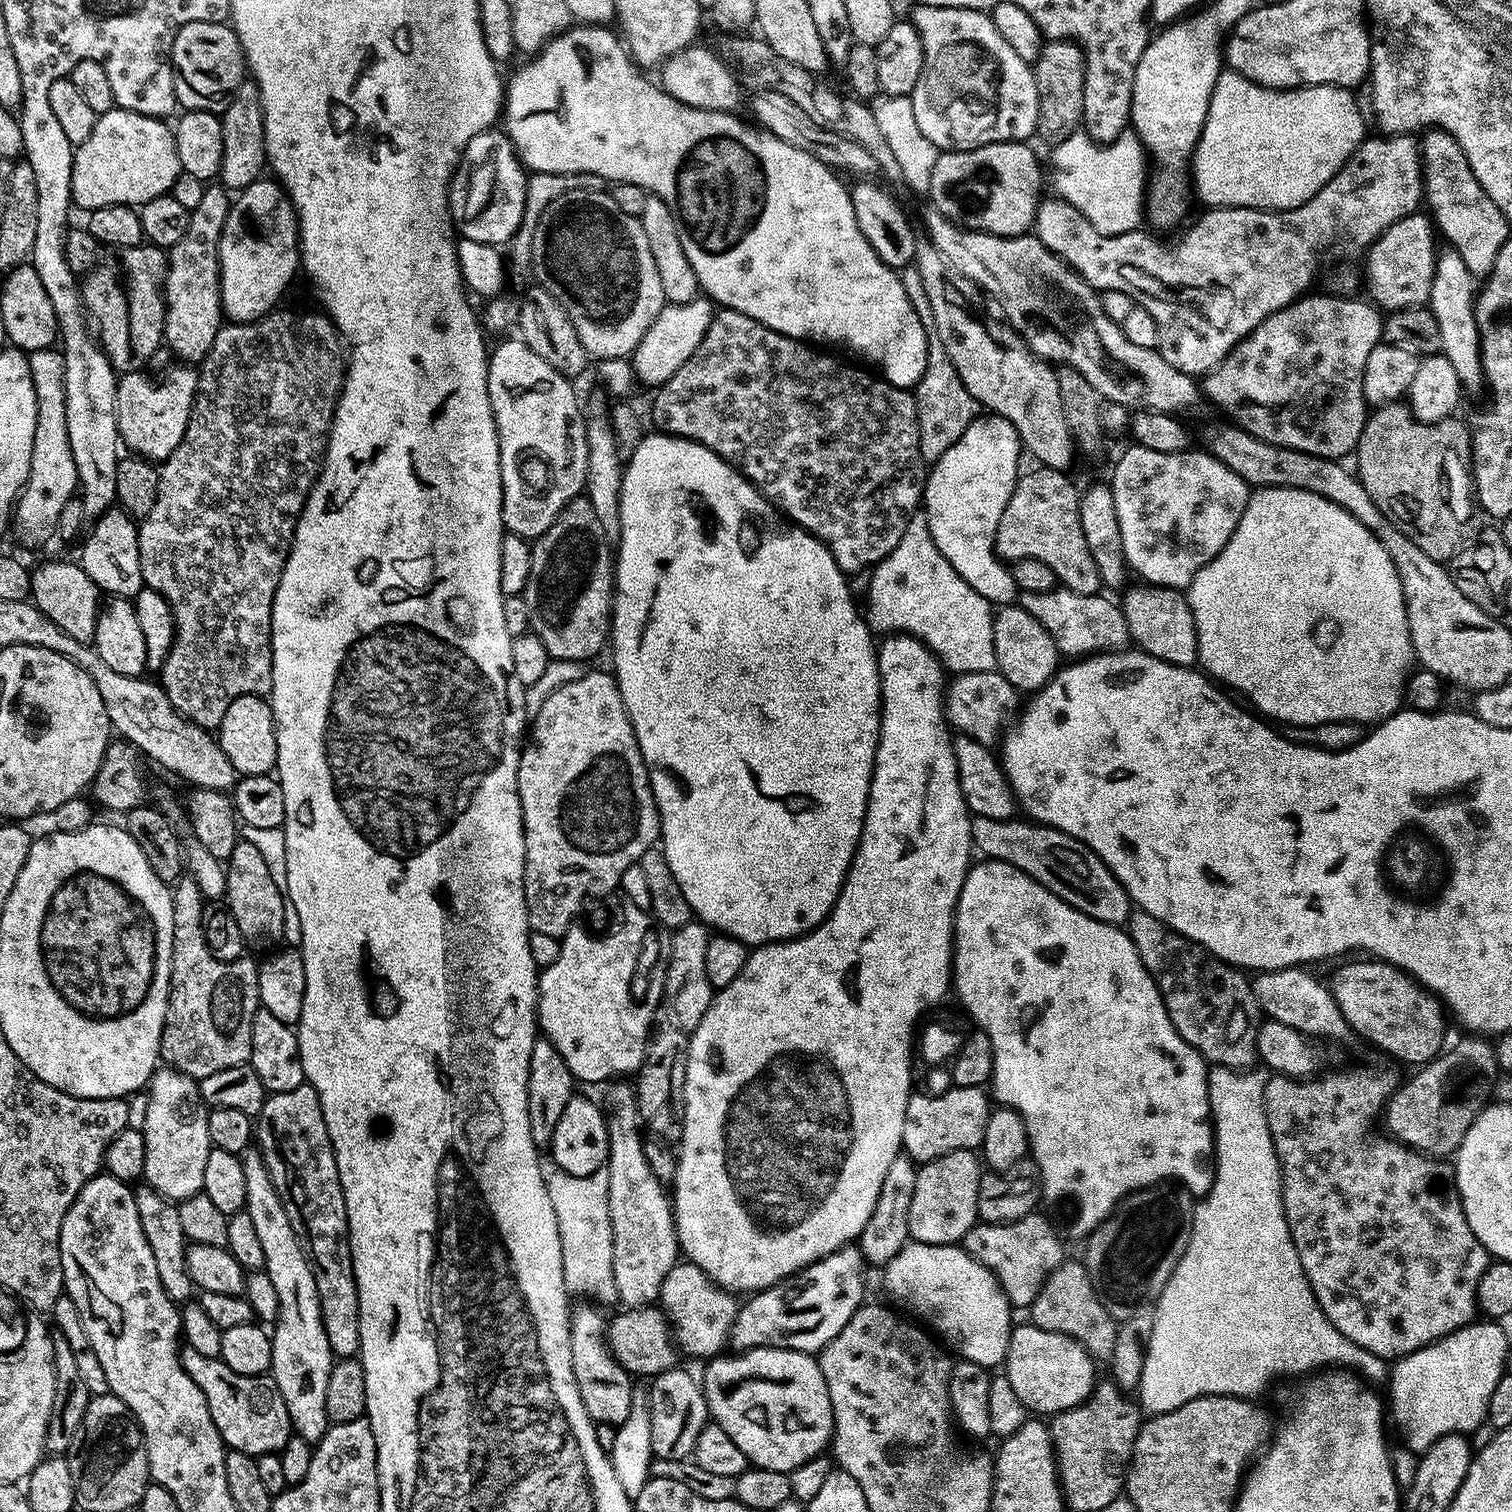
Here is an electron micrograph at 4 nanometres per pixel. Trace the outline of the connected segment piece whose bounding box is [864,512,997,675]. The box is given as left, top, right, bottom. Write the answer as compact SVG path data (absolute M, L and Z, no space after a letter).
M917 512L912 516L902 541L871 573L864 617L873 633L910 635L923 641L945 669L955 675L997 669L993 605L942 557L930 534L927 515Z

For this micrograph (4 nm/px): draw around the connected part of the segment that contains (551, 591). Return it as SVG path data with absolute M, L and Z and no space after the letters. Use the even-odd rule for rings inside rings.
M587 495L573 498L554 518L550 530L531 541L530 578L522 595L530 609L531 631L546 646L553 660L582 660L592 662L610 640L612 627L612 605L614 603L614 548L604 532L594 506L590 506Z

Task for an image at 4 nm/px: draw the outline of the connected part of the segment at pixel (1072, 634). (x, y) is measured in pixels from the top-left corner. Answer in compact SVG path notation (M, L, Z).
M1057 586L1049 592L1020 592L1018 604L1030 614L1034 614L1034 618L1038 618L1042 626L1046 626L1061 657L1083 658L1120 650L1129 643L1126 618L1123 617L1121 605L1115 599L1107 600L1104 594L1078 594L1063 586Z

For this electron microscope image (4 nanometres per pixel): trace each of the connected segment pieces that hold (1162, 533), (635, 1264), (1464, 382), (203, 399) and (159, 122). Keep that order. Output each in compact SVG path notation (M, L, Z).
M1131 447L1121 454L1110 479L1128 567L1149 585L1187 589L1198 570L1230 542L1248 505L1250 486L1207 450L1162 454Z
M620 1078L609 1083L607 1088L602 1104L608 1117L610 1138L606 1167L610 1182L608 1205L616 1295L621 1305L643 1308L659 1301L662 1282L678 1263L680 1243L676 1241L676 1220L672 1217L669 1189L665 1181L659 1180L654 1170L650 1170L644 1153L646 1136L640 1123L635 1087L627 1079Z
M1450 246L1445 247L1437 255L1434 282L1430 290L1427 307L1438 318L1438 334L1440 335L1440 352L1458 370L1460 387L1465 393L1476 392L1485 387L1484 367L1480 357L1480 331L1476 325L1476 298L1478 280L1472 271L1462 262L1462 254L1455 252Z
M273 310L269 312L268 315L263 316L261 320L256 320L253 324L233 324L228 322L218 330L218 338L214 338L214 346L208 351L207 356L204 357L198 368L198 375L196 377L196 397L192 403L192 413L188 419L186 434L182 434L182 442L178 442L176 449L174 449L159 465L160 477L158 478L158 498L154 498L154 510L150 510L150 514L145 516L138 524L140 530L138 546L140 561L142 562L144 587L150 590L158 590L158 594L162 594L162 598L166 598L166 602L174 614L174 622L176 623L176 641L172 643L170 654L164 663L164 667L158 674L159 683L162 685L166 695L170 698L174 710L178 710L188 723L197 724L199 728L206 728L209 730L219 729L222 717L225 716L226 709L230 707L230 702L234 702L234 698L242 698L243 696L267 697L269 693L271 693L272 607L274 606L274 598L276 597L276 591L280 585L282 570L288 561L288 552L292 549L292 539L296 533L296 522L300 518L300 512L304 508L305 502L308 500L312 485L316 483L316 478L319 476L321 467L324 463L324 449L328 446L328 432L332 428L334 410L336 409L338 398L340 397L340 389L344 386L344 377L346 375L346 344L340 332L337 330L336 325L328 319L327 315L321 314L319 311L316 311L317 313L280 311L281 310Z
M117 106L111 108L106 114L96 117L96 125L94 130L90 130L90 138L86 138L86 142L75 145L72 153L72 202L77 209L91 210L101 208L102 206L114 206L115 204L127 204L129 206L139 206L150 202L150 198L158 198L165 194L171 193L174 182L179 178L182 171L178 162L178 150L176 149L176 133L171 127L168 128L163 119L159 116L147 116L146 114L138 114L131 112L127 106Z

